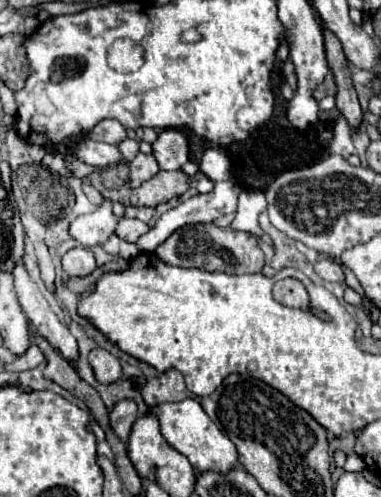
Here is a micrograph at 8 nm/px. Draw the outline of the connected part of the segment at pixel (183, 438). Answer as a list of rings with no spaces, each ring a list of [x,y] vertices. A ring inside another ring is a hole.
[[[185,399],[177,403],[161,403],[151,409],[159,421],[161,421],[161,433],[175,447],[179,453],[183,453],[189,463],[199,469],[199,473],[215,471],[215,473],[229,473],[231,469],[239,467],[237,461],[237,447],[235,443],[221,433],[221,429],[209,419],[209,415],[203,411],[197,399]]]

